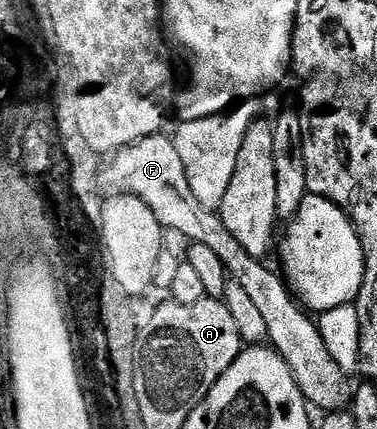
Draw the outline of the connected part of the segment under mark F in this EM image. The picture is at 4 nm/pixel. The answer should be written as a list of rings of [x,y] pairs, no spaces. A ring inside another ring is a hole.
[[[153,134],[135,145],[118,150],[108,162],[96,177],[100,193],[106,197],[135,195],[147,204],[166,231],[174,230],[189,238],[190,243],[207,244],[207,248],[212,248],[219,260],[223,260],[228,277],[243,284],[243,292],[247,292],[247,296],[251,296],[259,308],[259,313],[267,323],[268,341],[272,349],[281,355],[287,368],[291,368],[291,376],[295,376],[295,384],[299,384],[306,403],[313,408],[318,406],[321,412],[346,409],[350,405],[354,387],[349,386],[350,375],[335,362],[327,350],[318,323],[313,318],[308,318],[310,315],[299,305],[286,279],[278,271],[277,275],[275,271],[268,270],[262,259],[253,258],[245,252],[239,241],[231,236],[220,215],[199,204],[187,184],[183,162],[172,139],[165,134]]]

